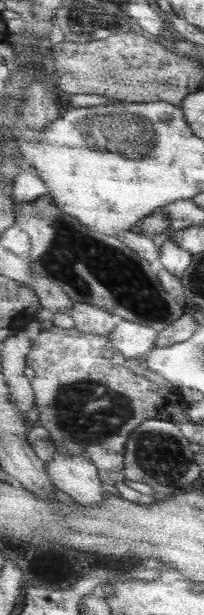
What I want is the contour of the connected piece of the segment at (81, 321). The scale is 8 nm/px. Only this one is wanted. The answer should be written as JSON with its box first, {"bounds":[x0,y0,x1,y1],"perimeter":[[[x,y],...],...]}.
{"bounds":[71,303,120,335],"perimeter":[[[85,303],[76,304],[71,316],[75,320],[75,328],[85,333],[110,335],[120,322],[119,317],[109,311]]]}

